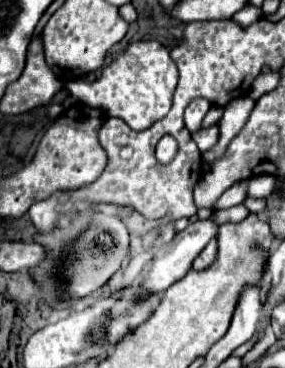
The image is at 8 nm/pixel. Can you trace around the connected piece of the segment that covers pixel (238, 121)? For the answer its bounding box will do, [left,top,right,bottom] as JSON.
[203,95,255,165]

